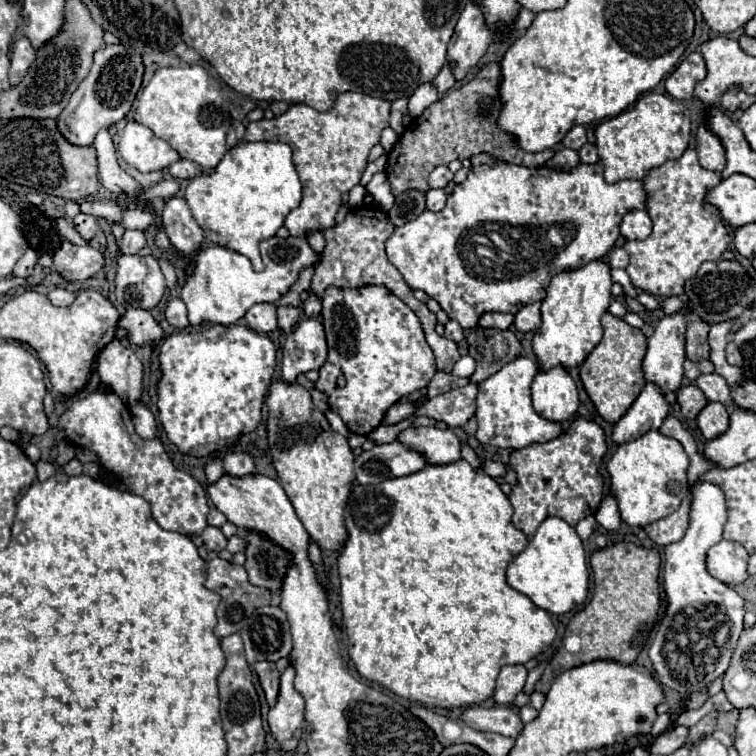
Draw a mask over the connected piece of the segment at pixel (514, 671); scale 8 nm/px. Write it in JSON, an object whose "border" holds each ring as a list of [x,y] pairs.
{"border":[[[506,665],[506,667],[502,667],[502,671],[496,679],[496,691],[494,691],[496,703],[498,705],[512,703],[514,697],[522,691],[526,675],[528,675],[528,671],[526,671],[524,665]]]}

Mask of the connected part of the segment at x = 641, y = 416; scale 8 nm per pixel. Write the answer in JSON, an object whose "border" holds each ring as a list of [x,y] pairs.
{"border":[[[646,383],[640,397],[634,401],[634,405],[626,411],[626,415],[616,423],[612,441],[622,445],[624,441],[638,439],[650,429],[658,429],[662,421],[668,415],[670,405],[664,399],[664,393],[658,385]]]}

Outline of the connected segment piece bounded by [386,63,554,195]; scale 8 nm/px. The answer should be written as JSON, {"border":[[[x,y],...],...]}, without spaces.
{"border":[[[490,63],[466,85],[450,89],[444,99],[438,99],[430,107],[424,109],[424,113],[412,121],[394,149],[388,153],[388,165],[386,175],[392,183],[392,193],[400,195],[408,189],[416,189],[426,193],[428,187],[428,175],[438,165],[448,165],[450,161],[458,159],[470,159],[476,153],[488,153],[496,159],[502,159],[506,163],[526,165],[526,167],[540,167],[548,159],[554,157],[552,149],[540,151],[540,153],[526,153],[522,151],[514,137],[498,127],[498,115],[502,109],[500,101],[500,65]]]}

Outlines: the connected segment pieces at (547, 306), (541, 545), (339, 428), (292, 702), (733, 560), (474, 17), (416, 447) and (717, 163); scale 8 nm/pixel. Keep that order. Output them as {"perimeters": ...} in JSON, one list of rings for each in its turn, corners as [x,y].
{"perimeters":[[[[600,259],[552,277],[548,295],[542,301],[542,327],[534,335],[534,353],[540,359],[540,367],[554,367],[554,363],[558,363],[566,369],[572,369],[588,357],[588,353],[602,339],[600,317],[608,311],[612,299],[610,289],[610,265]]],[[[546,517],[536,529],[528,547],[510,563],[506,577],[510,587],[530,597],[534,605],[546,609],[548,613],[562,615],[584,603],[588,597],[590,577],[586,567],[586,553],[576,529],[560,517]]],[[[324,411],[324,415],[326,415],[326,419],[328,419],[328,423],[330,423],[330,427],[336,431],[336,433],[340,433],[340,435],[344,435],[344,437],[350,437],[350,431],[348,431],[348,427],[342,423],[342,419],[334,413],[334,411]]],[[[288,665],[288,669],[280,677],[278,699],[268,713],[270,731],[284,751],[296,749],[304,721],[304,697],[294,689],[294,675],[294,667]]],[[[722,539],[708,551],[708,573],[726,585],[744,583],[750,577],[748,557],[750,553],[740,543]]],[[[470,1],[458,19],[446,51],[446,59],[456,81],[462,81],[470,73],[470,69],[486,53],[492,39],[492,31],[486,27],[480,7]]],[[[409,426],[397,440],[404,447],[422,453],[430,465],[448,465],[460,459],[460,439],[450,429],[442,431],[435,426]]],[[[706,125],[698,127],[698,133],[696,133],[696,151],[698,151],[702,167],[706,167],[710,171],[718,171],[718,173],[724,169],[726,155],[724,155],[722,141]]]]}

